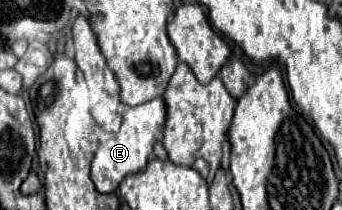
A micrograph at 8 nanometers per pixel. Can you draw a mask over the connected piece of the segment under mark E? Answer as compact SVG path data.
M157 97L147 103L129 107L123 115L121 129L117 133L101 135L99 149L95 151L95 157L91 163L91 179L97 187L97 191L113 193L119 187L119 183L123 181L123 177L137 173L147 165L147 161L153 153L153 145L163 139L165 121L167 121L167 105L165 105L163 97Z

